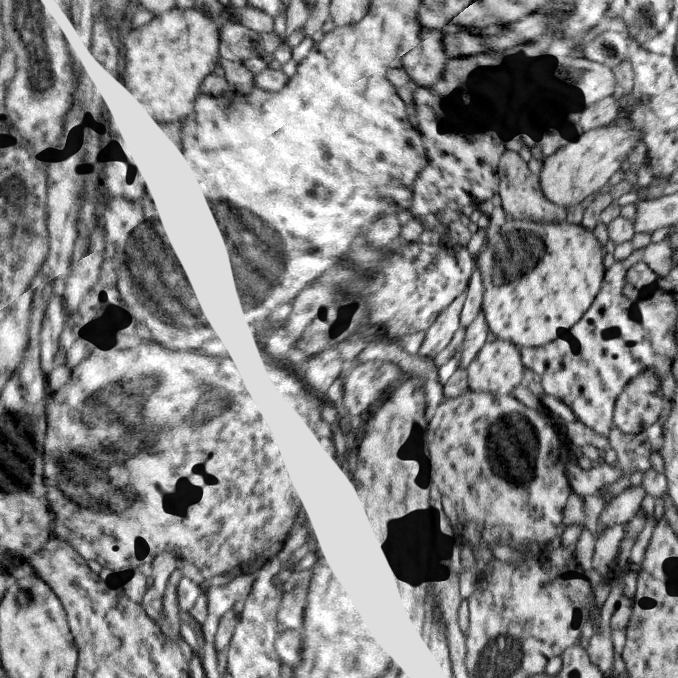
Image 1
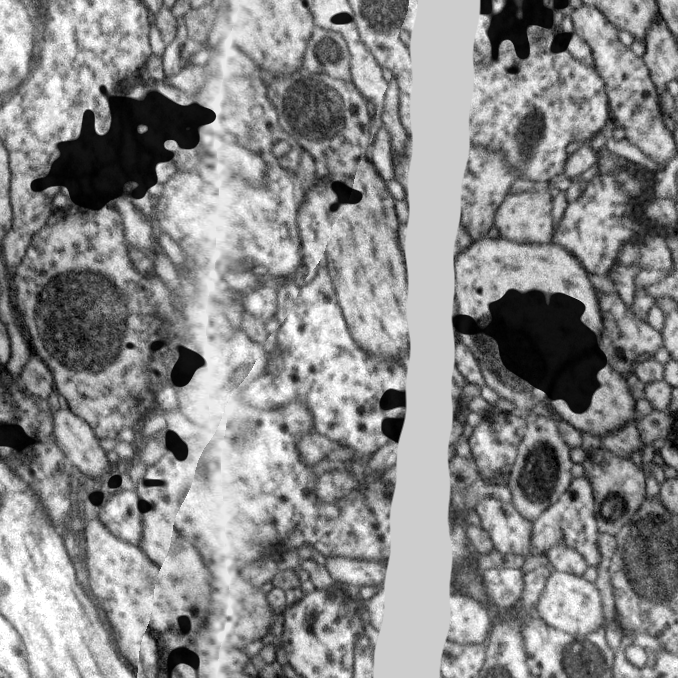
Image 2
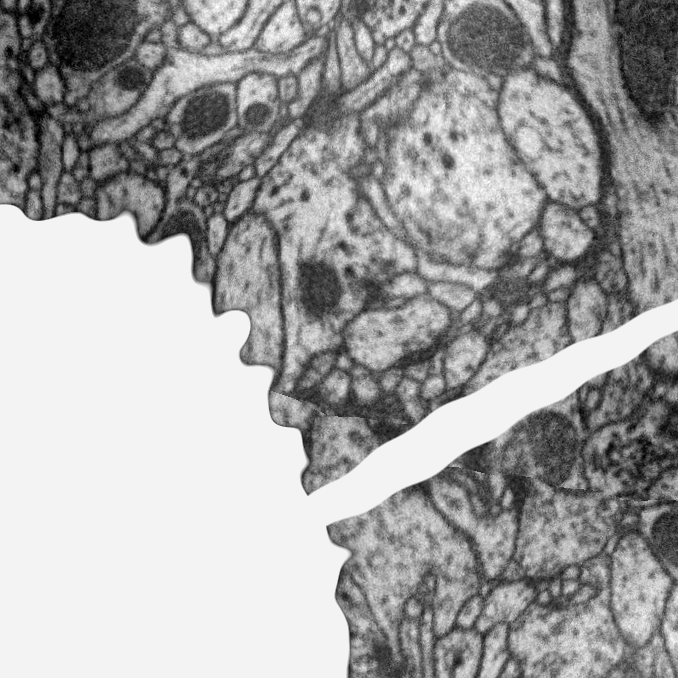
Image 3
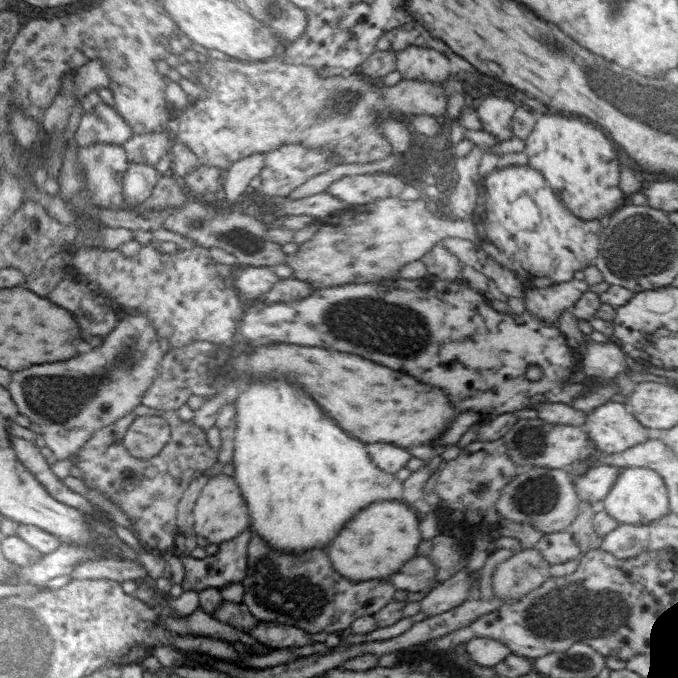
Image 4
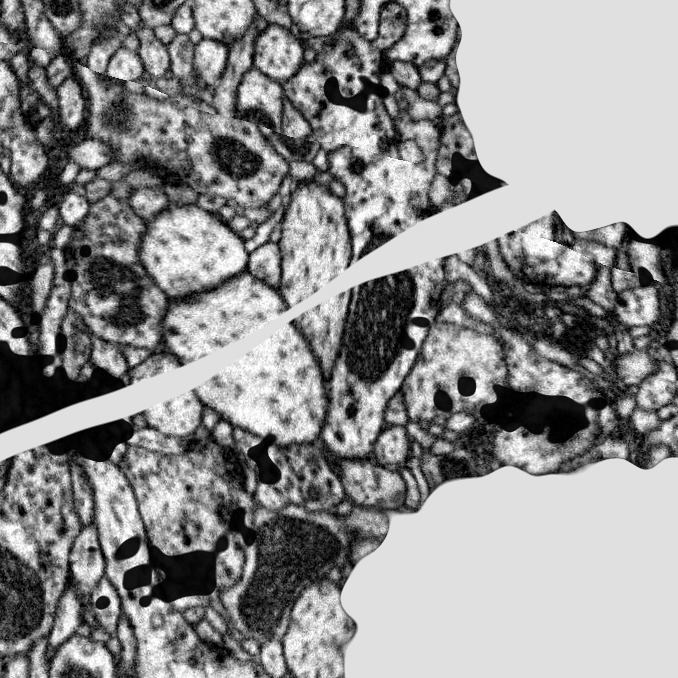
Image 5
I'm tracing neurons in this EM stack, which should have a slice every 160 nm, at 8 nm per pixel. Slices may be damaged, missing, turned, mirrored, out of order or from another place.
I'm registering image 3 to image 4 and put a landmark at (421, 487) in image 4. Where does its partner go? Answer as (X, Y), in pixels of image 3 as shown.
(192, 195)

